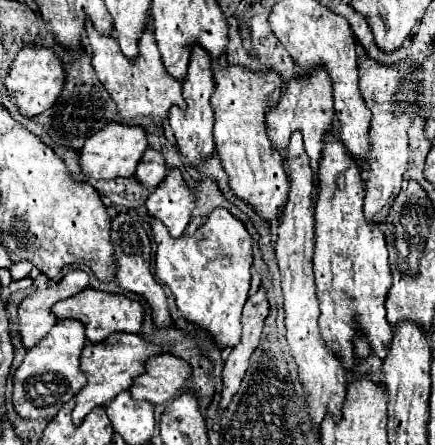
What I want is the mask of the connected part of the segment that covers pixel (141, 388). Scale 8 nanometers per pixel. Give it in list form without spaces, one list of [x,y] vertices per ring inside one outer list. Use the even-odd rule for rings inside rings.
[[[158,355],[146,363],[146,371],[134,379],[130,393],[138,401],[150,401],[154,405],[166,405],[180,395],[180,389],[192,375],[192,365],[176,355]]]

